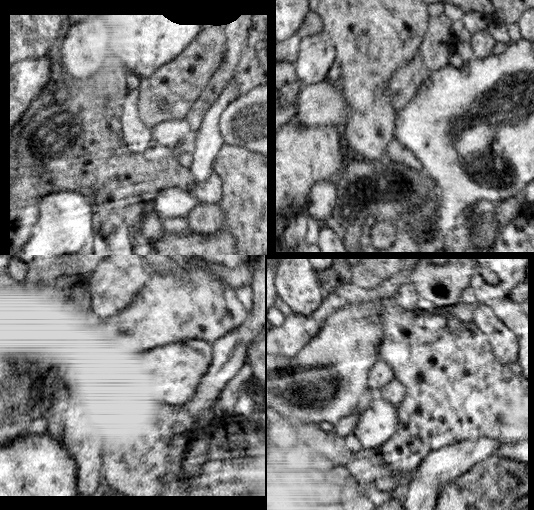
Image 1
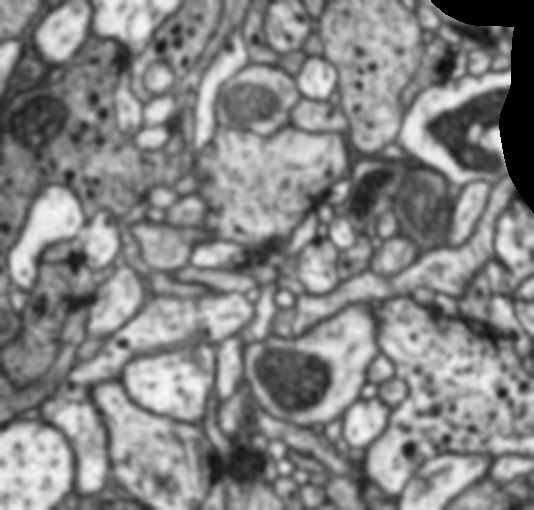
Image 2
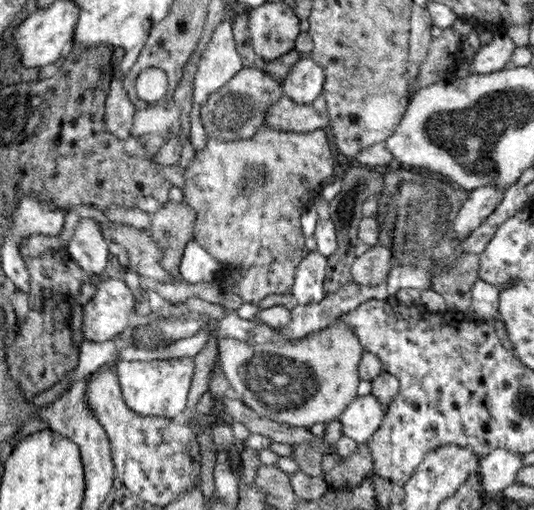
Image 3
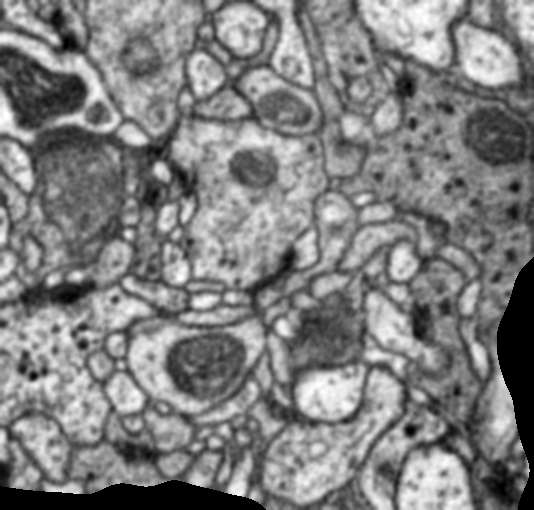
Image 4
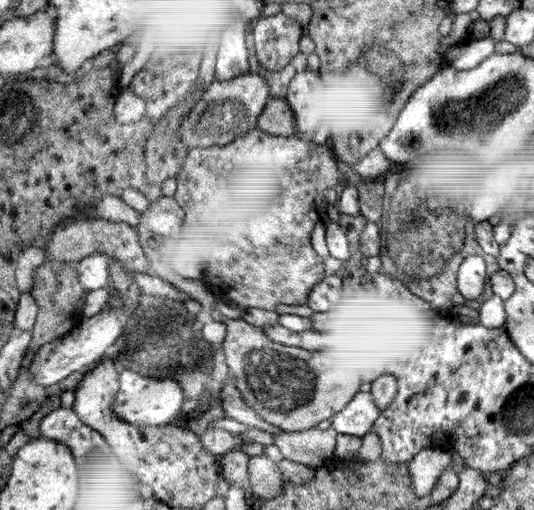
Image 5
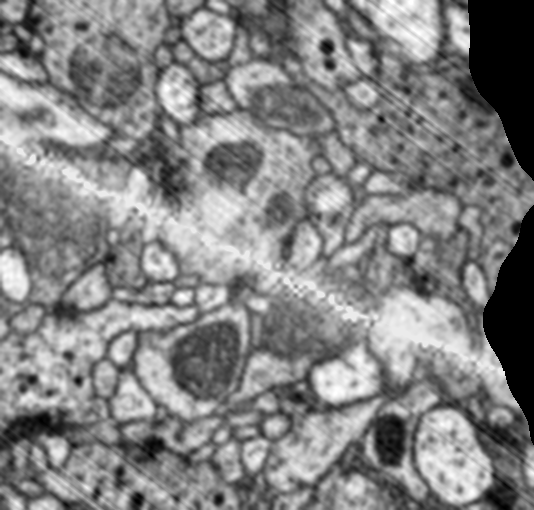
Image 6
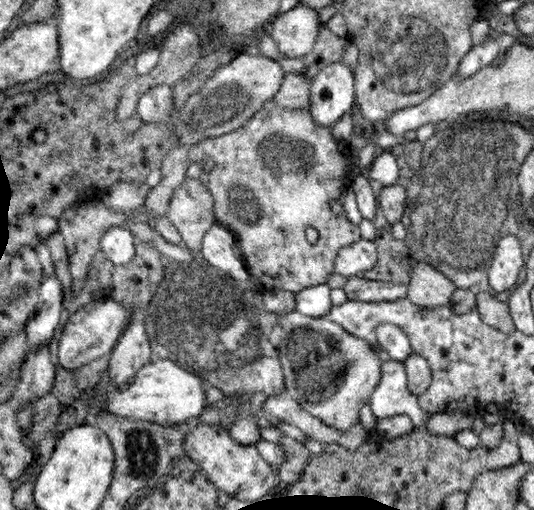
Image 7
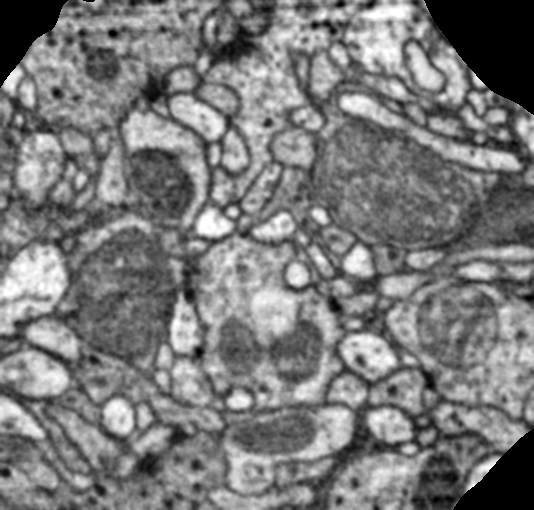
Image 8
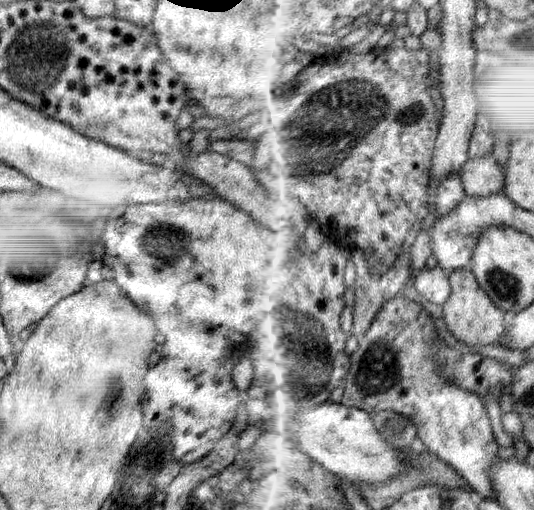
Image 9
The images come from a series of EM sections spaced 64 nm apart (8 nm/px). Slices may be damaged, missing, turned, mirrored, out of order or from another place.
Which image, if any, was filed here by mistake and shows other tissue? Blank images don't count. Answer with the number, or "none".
9

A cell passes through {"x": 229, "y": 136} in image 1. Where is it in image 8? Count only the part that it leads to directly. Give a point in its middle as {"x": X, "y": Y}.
{"x": 252, "y": 449}

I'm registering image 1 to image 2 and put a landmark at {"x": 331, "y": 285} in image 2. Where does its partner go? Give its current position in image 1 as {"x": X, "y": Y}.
{"x": 315, "y": 302}

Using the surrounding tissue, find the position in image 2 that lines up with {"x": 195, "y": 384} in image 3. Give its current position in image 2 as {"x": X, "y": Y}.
{"x": 210, "y": 384}

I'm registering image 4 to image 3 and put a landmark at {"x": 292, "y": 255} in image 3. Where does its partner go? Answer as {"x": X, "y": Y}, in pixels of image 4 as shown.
{"x": 199, "y": 241}

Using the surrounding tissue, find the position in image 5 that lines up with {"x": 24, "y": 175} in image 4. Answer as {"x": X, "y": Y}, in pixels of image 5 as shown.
{"x": 477, "y": 209}

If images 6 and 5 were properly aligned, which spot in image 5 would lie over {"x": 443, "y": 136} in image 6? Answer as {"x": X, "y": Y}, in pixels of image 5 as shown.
{"x": 45, "y": 159}

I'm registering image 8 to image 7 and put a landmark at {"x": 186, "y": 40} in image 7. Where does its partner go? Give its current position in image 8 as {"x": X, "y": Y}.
{"x": 319, "y": 498}

